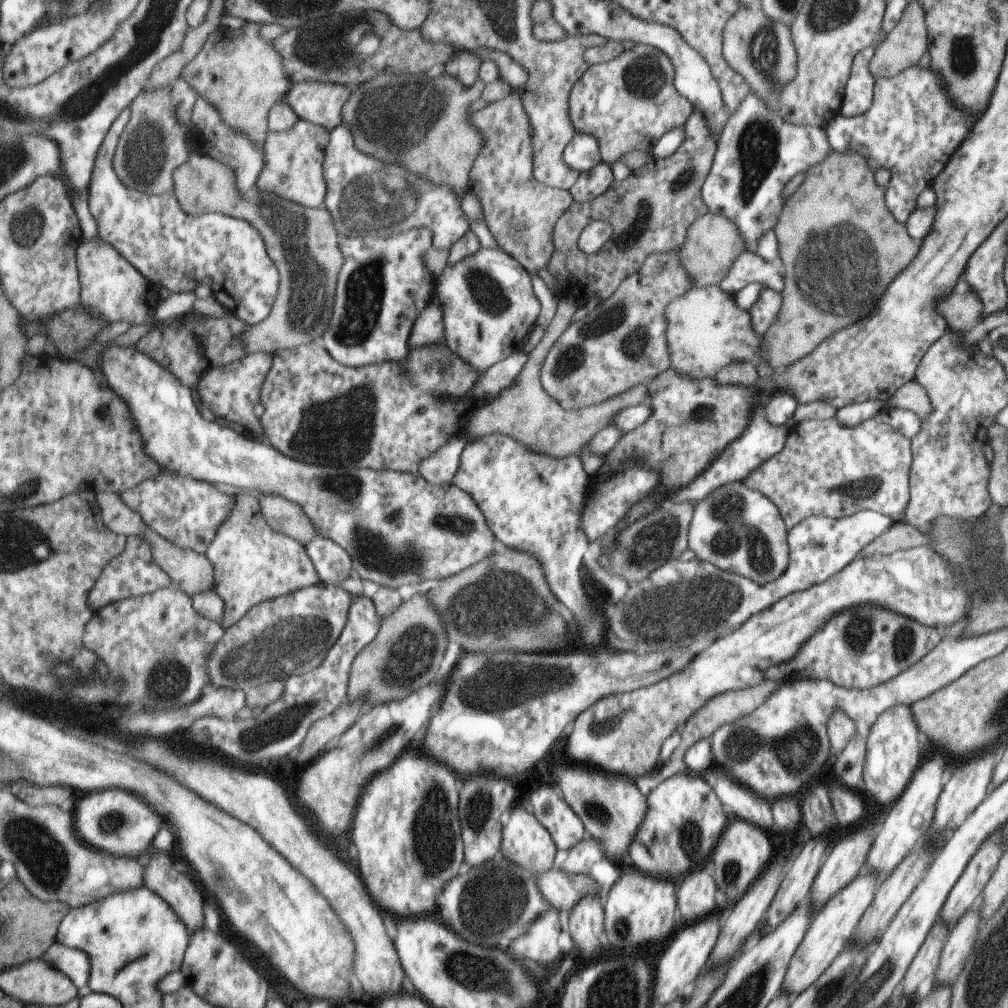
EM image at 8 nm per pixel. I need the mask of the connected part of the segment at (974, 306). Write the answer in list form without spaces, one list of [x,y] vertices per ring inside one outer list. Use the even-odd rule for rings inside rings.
[[[966,288],[966,292],[958,294],[955,291],[939,306],[940,313],[947,318],[950,330],[960,332],[970,330],[983,321],[986,307],[980,300],[979,293]]]

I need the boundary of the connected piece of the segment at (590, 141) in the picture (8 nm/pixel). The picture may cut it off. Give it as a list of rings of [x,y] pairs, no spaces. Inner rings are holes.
[[[578,133],[567,144],[563,152],[563,158],[572,169],[578,172],[591,171],[600,164],[600,152],[598,152],[598,138],[589,133]]]

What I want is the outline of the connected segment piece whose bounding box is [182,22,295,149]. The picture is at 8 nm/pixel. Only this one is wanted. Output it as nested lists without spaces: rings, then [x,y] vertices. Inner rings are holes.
[[[246,23],[244,28],[232,29],[224,24],[210,37],[206,48],[183,70],[182,77],[198,91],[198,94],[206,100],[210,100],[224,116],[224,122],[238,132],[252,138],[260,148],[265,148],[271,130],[272,109],[286,99],[288,92],[292,90],[295,83],[292,82],[287,71],[284,56],[275,47],[272,41],[264,40],[263,24]]]

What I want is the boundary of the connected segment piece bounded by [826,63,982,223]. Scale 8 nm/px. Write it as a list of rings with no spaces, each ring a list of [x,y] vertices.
[[[918,63],[900,72],[892,78],[877,79],[873,88],[872,106],[860,116],[835,116],[827,124],[827,137],[830,146],[836,152],[859,152],[864,150],[870,154],[878,167],[890,170],[891,178],[888,184],[888,204],[892,204],[892,214],[896,220],[908,222],[916,210],[916,198],[925,188],[933,187],[935,180],[944,171],[947,163],[955,152],[971,134],[972,124],[976,124],[982,116],[976,112],[968,112],[968,108],[960,108],[952,100],[948,92],[948,80],[940,76],[940,72],[925,68]]]

